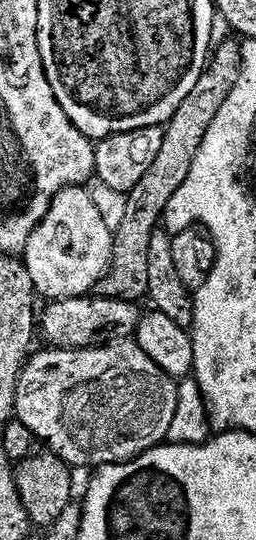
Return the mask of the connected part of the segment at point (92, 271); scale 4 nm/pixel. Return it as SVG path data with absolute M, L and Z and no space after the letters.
M68 186L55 196L47 216L31 232L23 251L23 261L33 281L33 289L45 300L84 298L96 291L100 280L109 273L112 264L112 240L114 227L106 211L97 207L97 202L88 194L85 186Z

